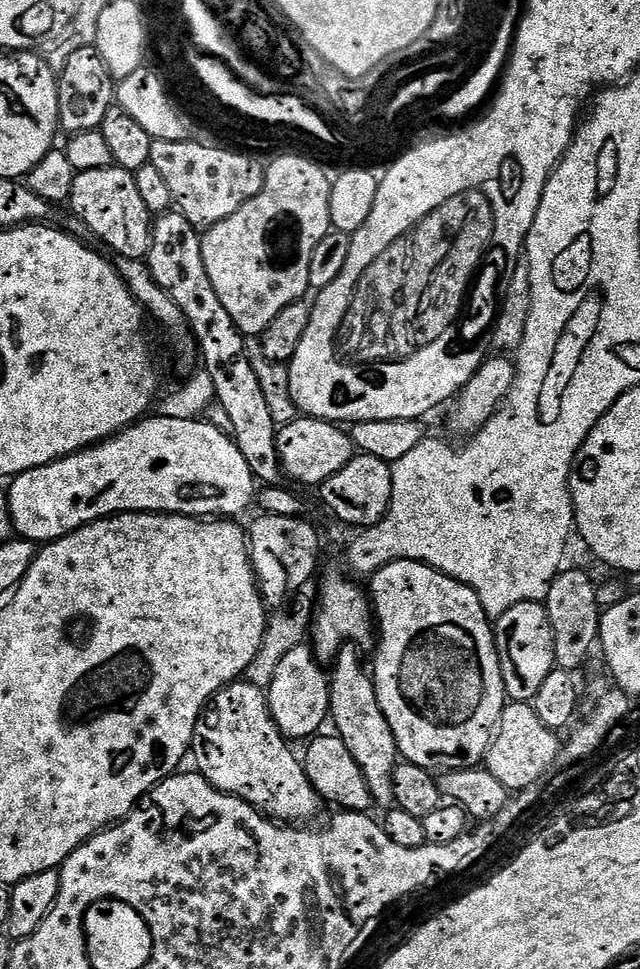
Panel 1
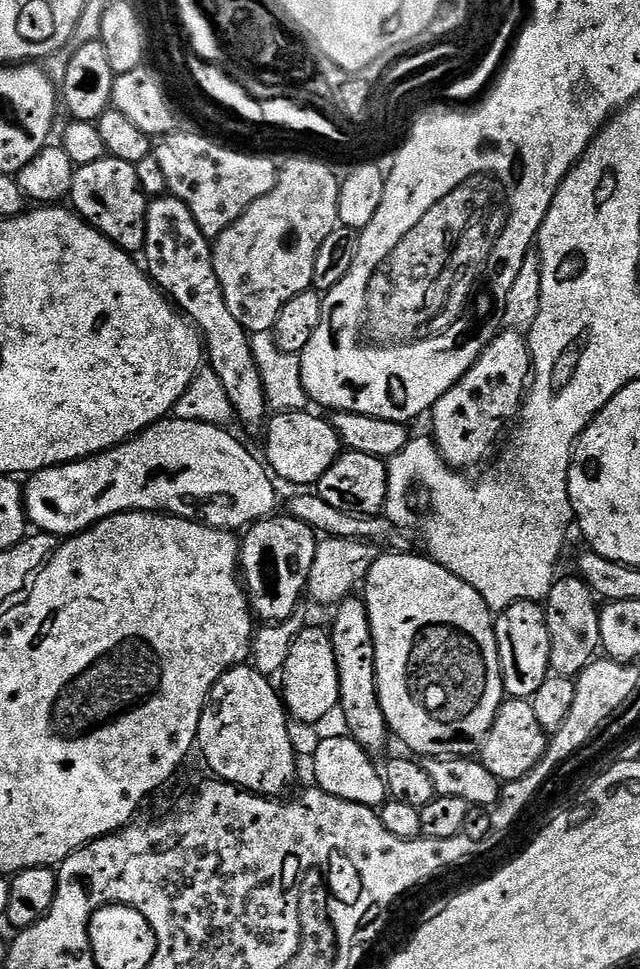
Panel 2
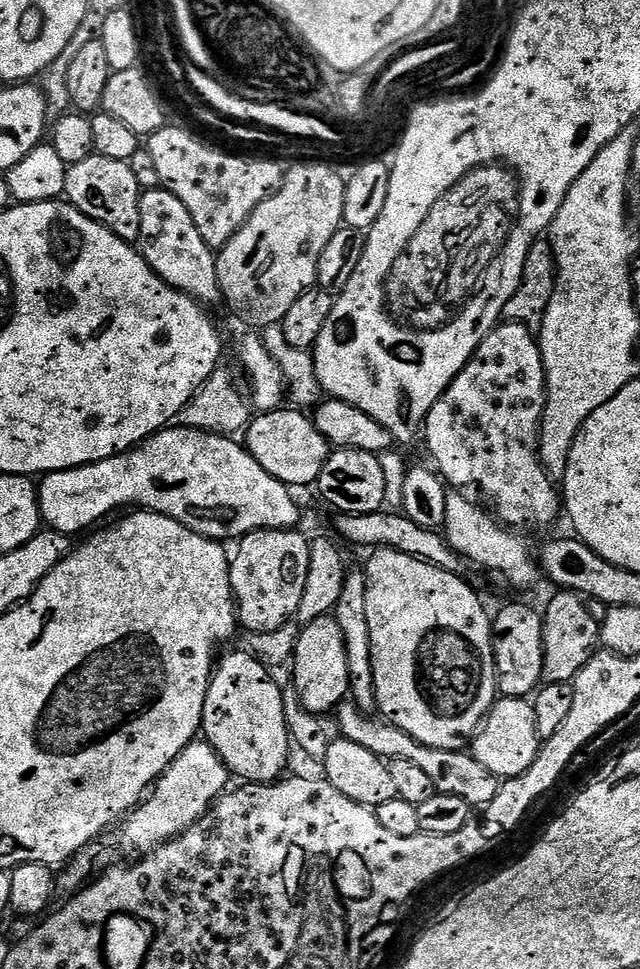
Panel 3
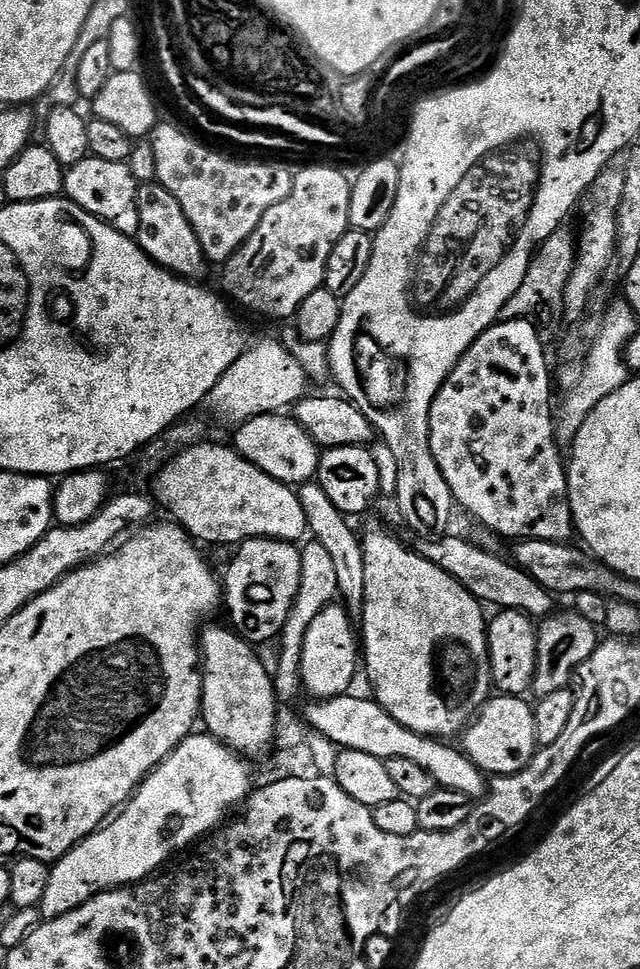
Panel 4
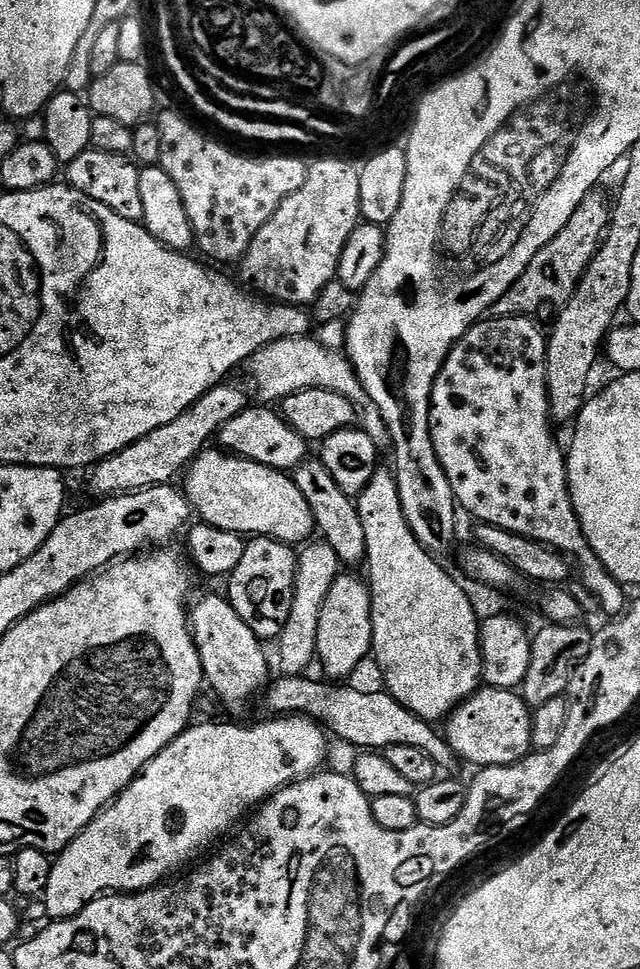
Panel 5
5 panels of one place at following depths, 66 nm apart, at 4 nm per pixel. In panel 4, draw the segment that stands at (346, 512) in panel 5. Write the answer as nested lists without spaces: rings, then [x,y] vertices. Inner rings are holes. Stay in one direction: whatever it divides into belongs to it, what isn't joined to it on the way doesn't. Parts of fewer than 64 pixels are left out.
[[[317,482],[299,485],[298,495],[302,502],[302,510],[306,510],[308,532],[319,544],[326,546],[330,558],[334,561],[334,570],[338,574],[338,596],[349,616],[360,618],[364,615],[364,595],[366,594],[366,562],[364,561],[364,545],[361,537],[356,536],[354,529],[348,525],[349,517],[340,512],[338,506],[326,496],[326,492]]]

